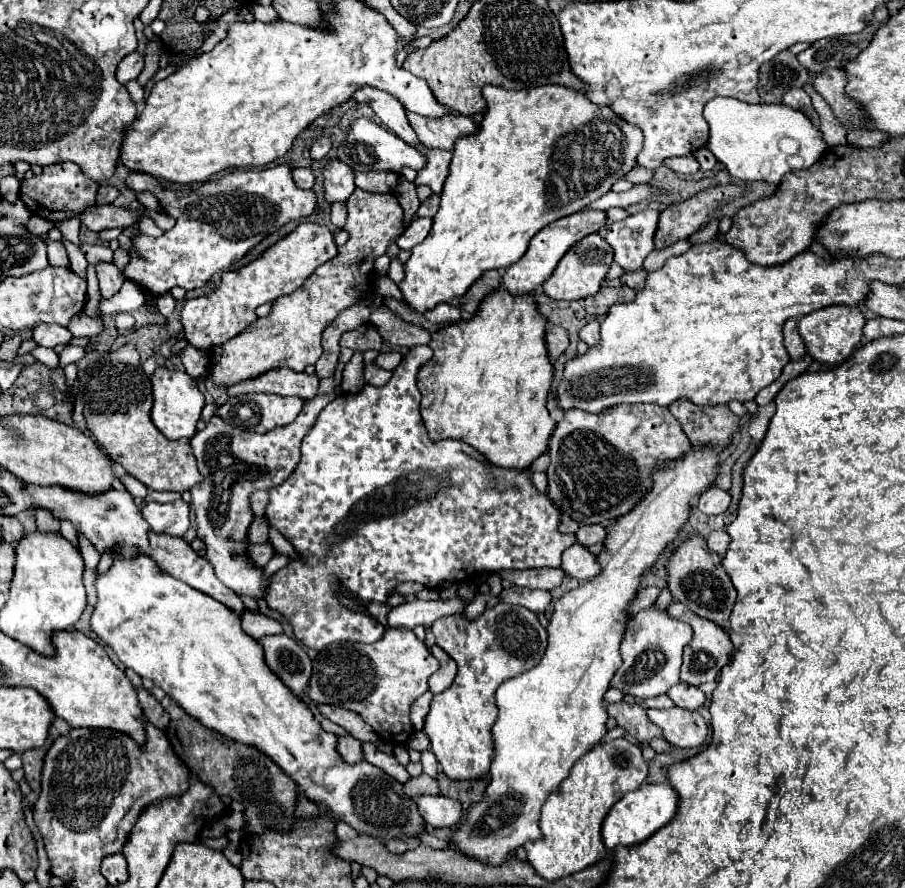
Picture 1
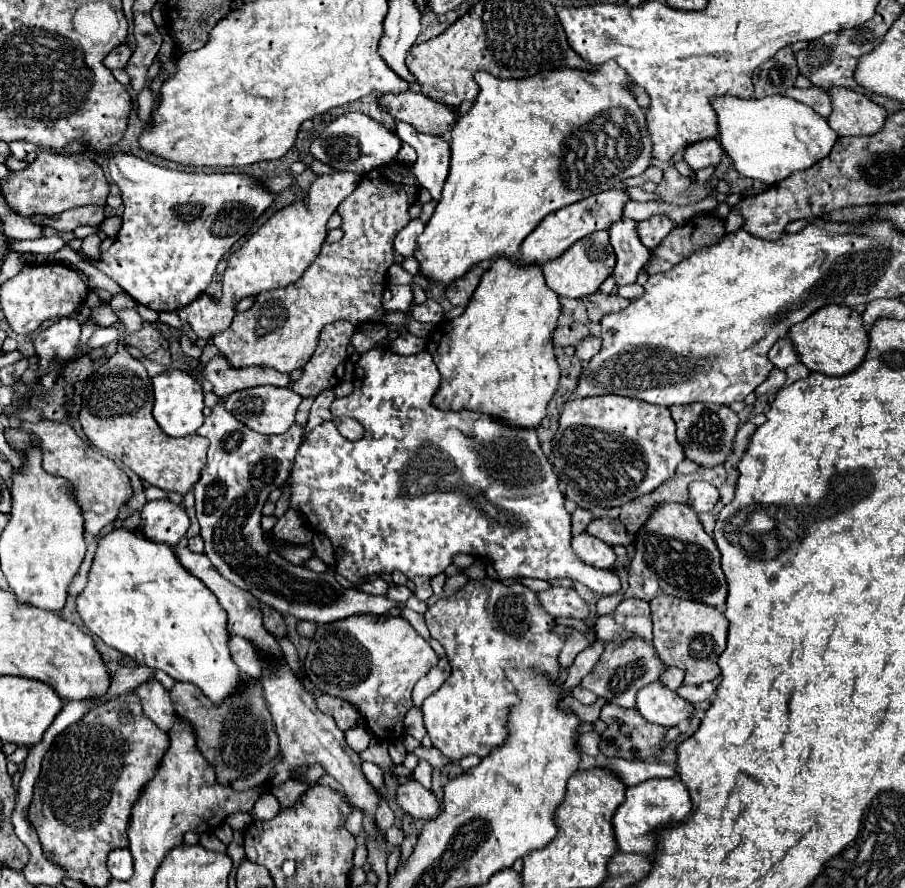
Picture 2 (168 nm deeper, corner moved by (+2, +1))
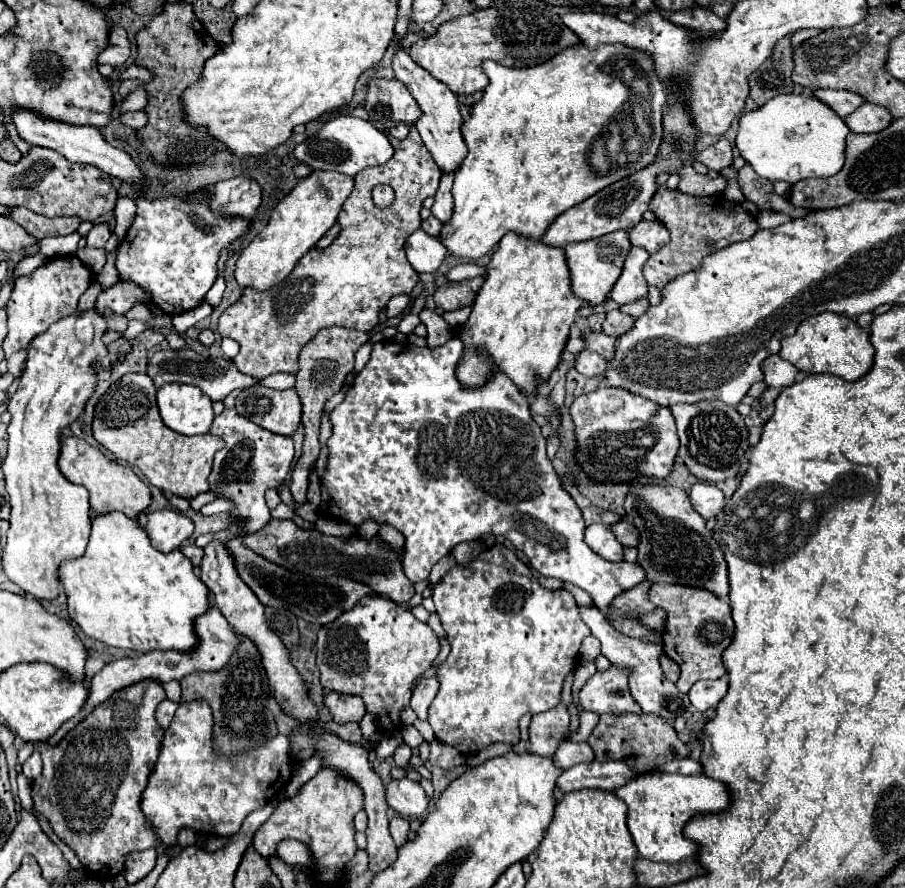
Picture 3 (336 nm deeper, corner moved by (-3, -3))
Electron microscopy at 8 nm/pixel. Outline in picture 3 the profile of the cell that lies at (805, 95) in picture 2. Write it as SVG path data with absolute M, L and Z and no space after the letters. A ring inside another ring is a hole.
M813 91L811 93L815 99L819 99L821 103L829 105L839 117L847 117L849 113L853 113L861 103L865 103L859 95L853 95L851 91Z

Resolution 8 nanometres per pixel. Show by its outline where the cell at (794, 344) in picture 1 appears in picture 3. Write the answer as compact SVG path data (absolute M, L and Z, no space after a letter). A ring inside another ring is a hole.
M769 355L763 361L763 373L765 373L765 383L769 387L789 387L795 383L795 375L799 373L797 367L793 367L789 361L781 359L779 355Z

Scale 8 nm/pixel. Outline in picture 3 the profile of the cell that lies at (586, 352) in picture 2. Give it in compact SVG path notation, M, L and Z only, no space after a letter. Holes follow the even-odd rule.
M583 349L579 355L577 355L577 363L575 363L575 369L581 373L581 375L587 375L587 377L599 377L605 373L607 369L607 359L599 353L593 353L589 349Z

